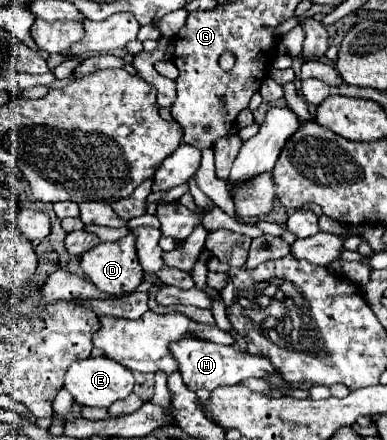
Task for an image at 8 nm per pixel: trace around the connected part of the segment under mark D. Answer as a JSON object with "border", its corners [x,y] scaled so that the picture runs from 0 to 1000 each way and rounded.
{"border":[[[331,532],[331,536],[310,541],[305,550],[258,550],[253,559],[243,559],[238,568],[227,568],[207,582],[212,614],[222,618],[233,641],[248,645],[248,655],[258,664],[274,664],[284,673],[315,673],[315,668],[346,664],[367,645],[372,614],[351,586],[346,550],[351,550],[346,532]]]}

